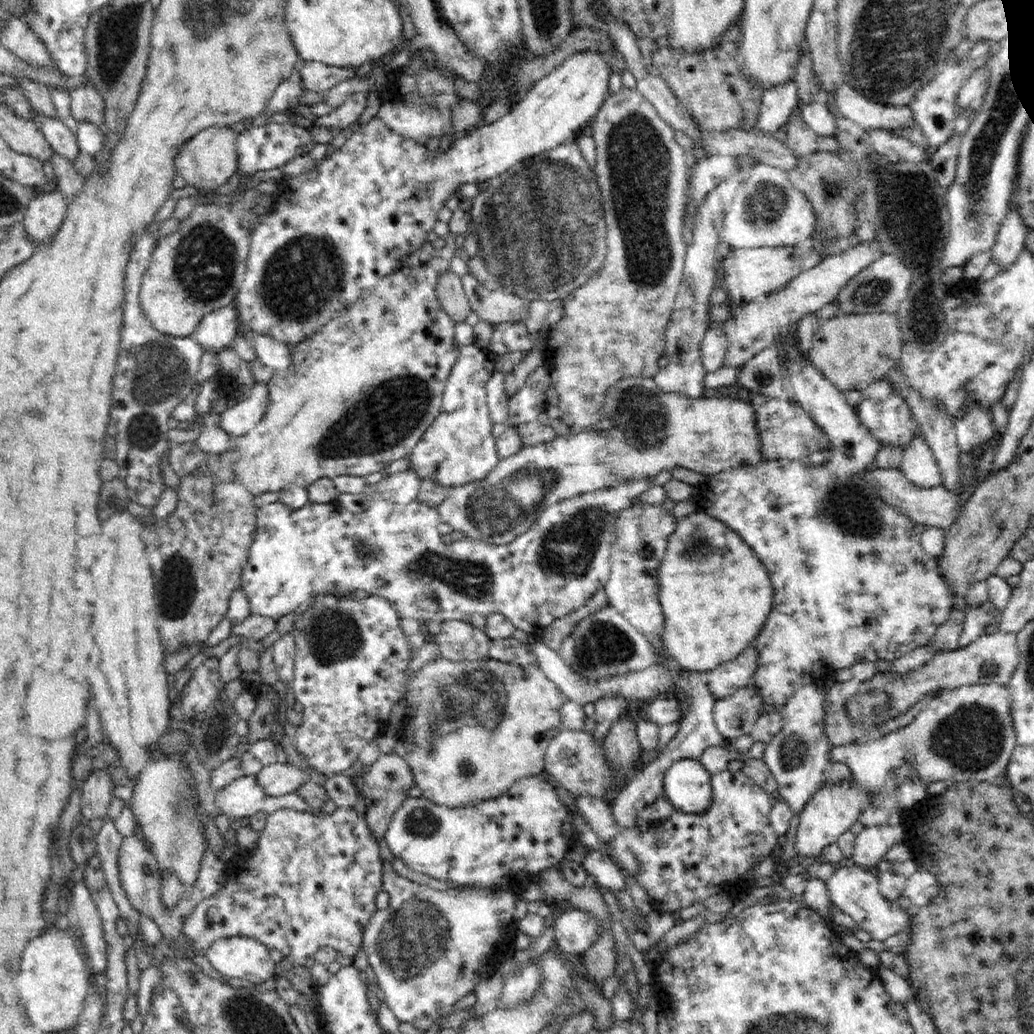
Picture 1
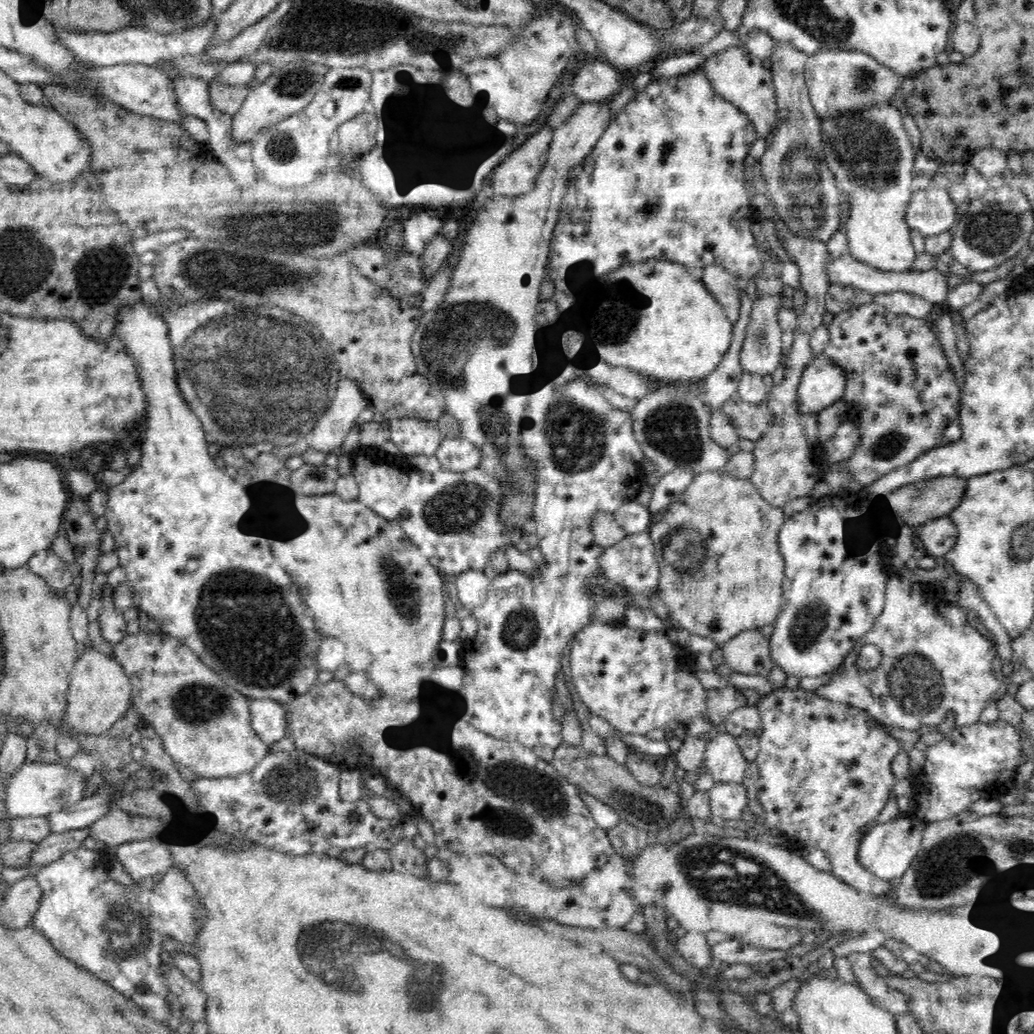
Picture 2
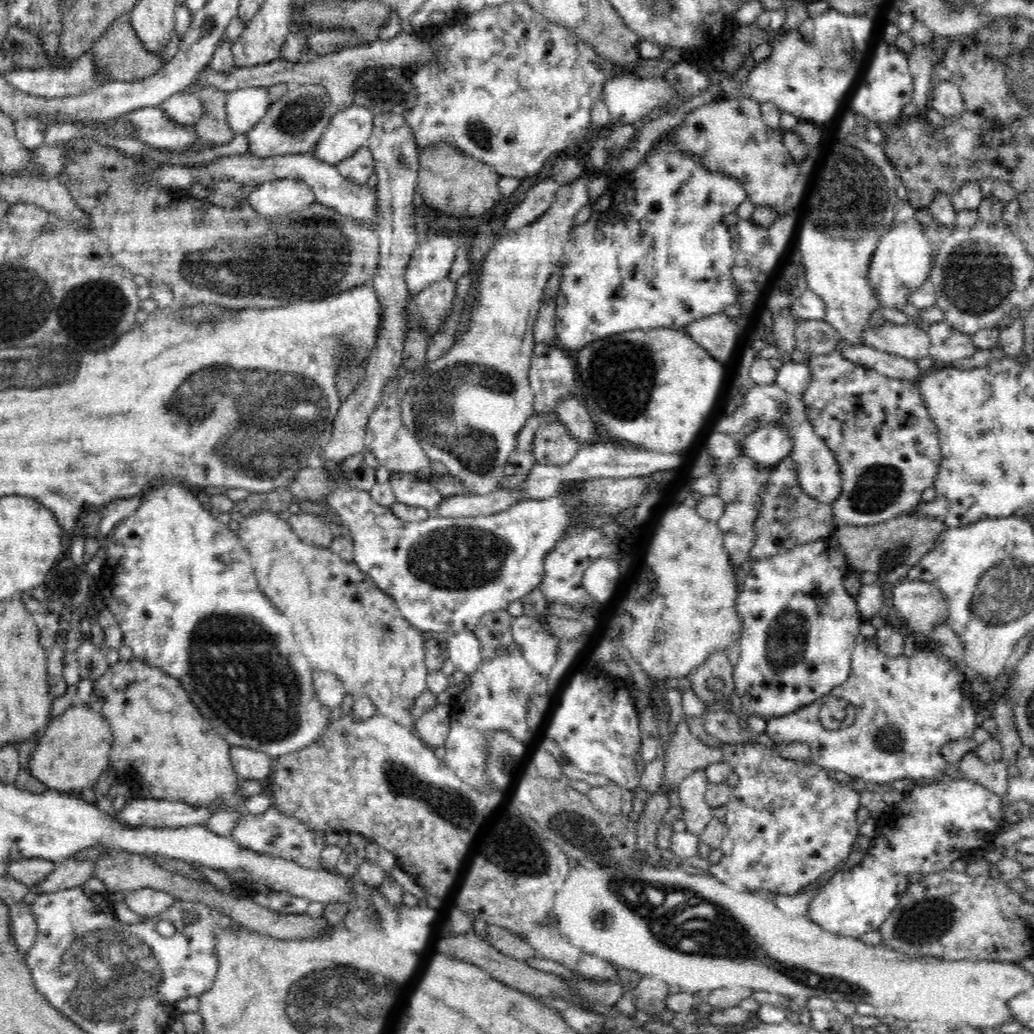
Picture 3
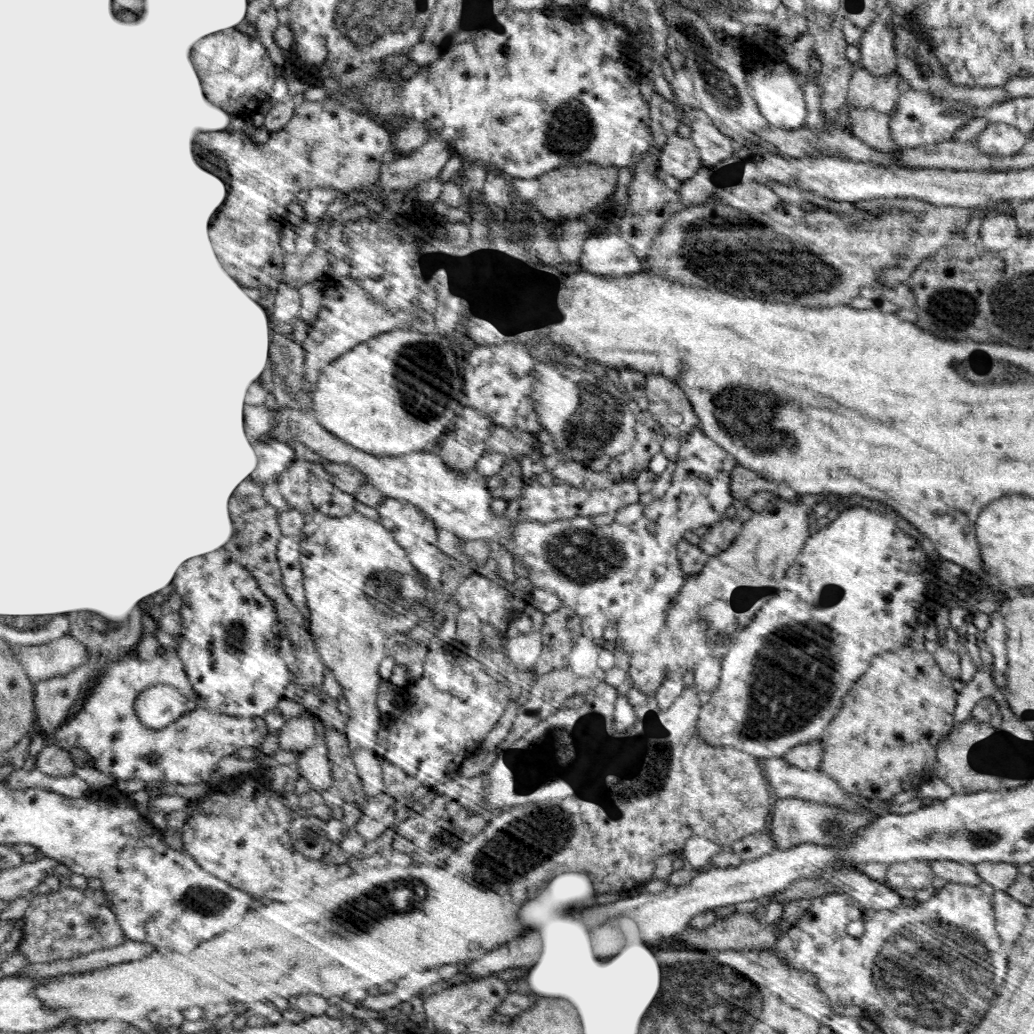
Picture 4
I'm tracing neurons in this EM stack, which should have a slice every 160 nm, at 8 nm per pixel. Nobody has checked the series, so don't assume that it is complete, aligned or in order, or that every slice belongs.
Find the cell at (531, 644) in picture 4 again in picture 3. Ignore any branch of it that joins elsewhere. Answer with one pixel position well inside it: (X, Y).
(539, 649)

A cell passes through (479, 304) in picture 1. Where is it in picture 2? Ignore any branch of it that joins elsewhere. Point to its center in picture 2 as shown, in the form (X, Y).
(330, 429)

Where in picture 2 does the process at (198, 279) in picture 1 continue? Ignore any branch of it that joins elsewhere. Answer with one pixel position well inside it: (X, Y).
(204, 726)

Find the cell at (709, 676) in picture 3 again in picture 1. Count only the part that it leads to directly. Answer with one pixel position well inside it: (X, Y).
(386, 781)

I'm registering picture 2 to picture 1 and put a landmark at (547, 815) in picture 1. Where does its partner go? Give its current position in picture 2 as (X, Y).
(827, 517)

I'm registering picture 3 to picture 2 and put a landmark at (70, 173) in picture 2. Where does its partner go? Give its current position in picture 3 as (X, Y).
(63, 210)

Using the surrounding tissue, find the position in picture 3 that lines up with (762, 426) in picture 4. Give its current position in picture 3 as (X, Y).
(276, 428)

